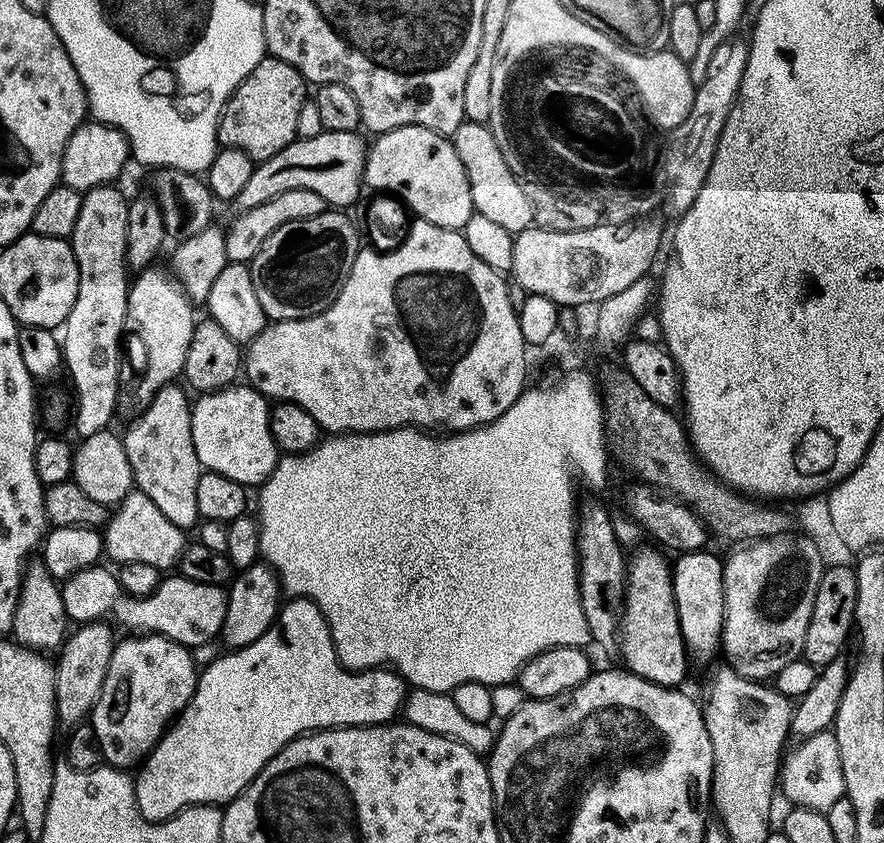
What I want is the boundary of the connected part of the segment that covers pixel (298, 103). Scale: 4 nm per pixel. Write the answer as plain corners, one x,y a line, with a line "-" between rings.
265,55
226,102
220,113
216,139
225,148
241,148
254,162
274,158
278,150
290,146
297,139
298,113
309,96
309,85
297,68
282,62
277,56

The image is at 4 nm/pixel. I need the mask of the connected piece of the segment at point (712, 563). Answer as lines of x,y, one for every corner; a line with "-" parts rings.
709,550
681,552
672,564
672,589
687,651
694,657
721,651
724,635
724,560

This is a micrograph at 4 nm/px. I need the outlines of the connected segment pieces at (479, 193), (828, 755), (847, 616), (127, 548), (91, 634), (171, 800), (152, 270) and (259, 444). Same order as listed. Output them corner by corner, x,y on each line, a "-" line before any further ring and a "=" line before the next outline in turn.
465,122
458,126
456,132
451,133
450,139
458,158
462,158
462,166
470,182
473,209
513,234
533,227
532,199
528,196
525,185
513,174
509,158
502,156
490,127
=
831,731
818,732
801,739
792,753
783,757
782,771
778,784
784,787
784,796
789,805
798,808
812,808
816,812
827,813
834,802
845,799
842,758
838,758
838,742
=
851,563
825,567
818,582
814,598
814,610
810,614
810,626
806,626
806,642
802,653
803,659
812,666
823,666
841,659
844,643
849,643
856,622
856,599
858,582
856,569
=
139,490
126,494
124,501
115,505
102,535
107,559
116,560
117,565
150,562
150,566
172,570
177,567
180,555
184,553
186,547
185,529
172,525
154,502
=
89,622
79,625
75,629
77,632
73,631
59,649
60,661
57,659
54,667
56,669
56,719
61,729
77,728
79,724
89,719
98,694
102,690
102,682
110,666
112,651
118,643
118,636
112,633
111,627
113,628
113,625
108,622
=
305,596
289,599
279,609
276,623
262,634
262,638
250,642
250,646
223,654
225,656
210,661
205,668
203,665
190,702
144,757
135,773
136,805
147,820
168,820
185,808
198,804
223,806
234,799
292,740
310,732
319,732
322,728
391,724
401,715
404,706
404,677
387,667
356,671
345,668
336,657
332,631
328,629
322,610
=
149,266
131,281
128,289
128,305
124,319
127,331
133,332
144,347
144,356
148,359
148,369
136,388
140,402
147,402
152,395
173,383
183,373
186,362
186,350
190,350
190,338
196,329
197,313
192,313
193,301
189,300
184,287
177,282
171,271
164,272
157,266
=
244,382
229,384
217,392
195,397
192,437
201,469
226,474
245,486
259,486
276,468
278,449
270,430
270,404
266,397

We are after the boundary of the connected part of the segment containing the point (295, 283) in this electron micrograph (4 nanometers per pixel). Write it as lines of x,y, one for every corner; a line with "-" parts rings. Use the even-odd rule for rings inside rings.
325,210
286,222
252,255
250,271
254,290
269,321
305,320
322,314
334,302
362,247
348,214
344,210

